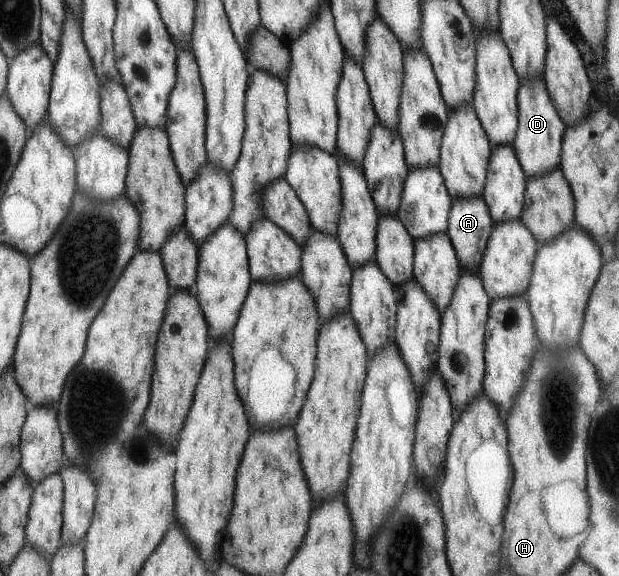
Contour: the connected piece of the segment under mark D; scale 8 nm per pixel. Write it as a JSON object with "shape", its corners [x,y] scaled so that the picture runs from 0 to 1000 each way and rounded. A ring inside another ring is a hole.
{"shape":[[[840,134],[834,160],[835,222],[826,253],[850,309],[876,304],[903,286],[906,238],[913,219],[901,203],[876,134]]]}

